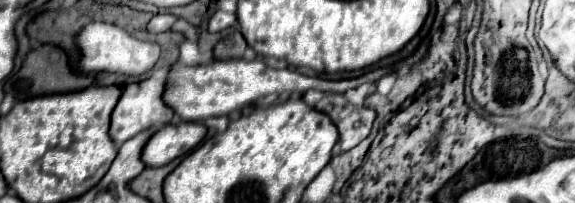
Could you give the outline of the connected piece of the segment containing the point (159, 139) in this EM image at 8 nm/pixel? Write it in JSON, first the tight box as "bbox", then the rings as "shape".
{"bbox":[142,122,206,168],"shape":[[[174,122],[158,128],[150,142],[142,148],[142,162],[146,168],[156,168],[172,162],[174,158],[192,152],[206,136],[206,126],[200,122]]]}

